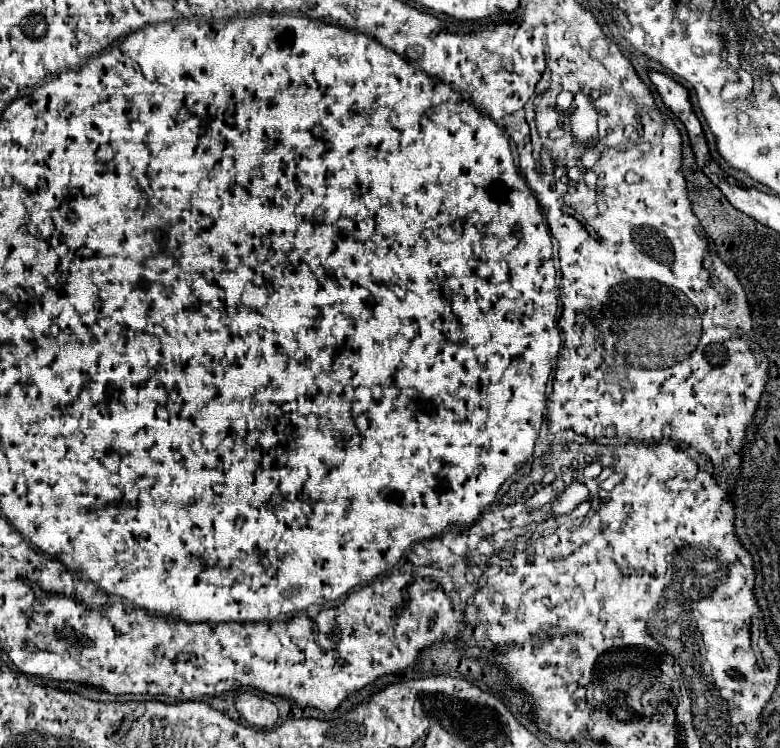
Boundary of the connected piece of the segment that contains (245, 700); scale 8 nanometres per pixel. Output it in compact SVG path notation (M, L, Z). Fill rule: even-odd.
M239 692L237 702L235 702L237 710L245 716L245 720L257 728L269 730L277 724L277 706L273 702L269 702L263 696L255 696L249 692Z

